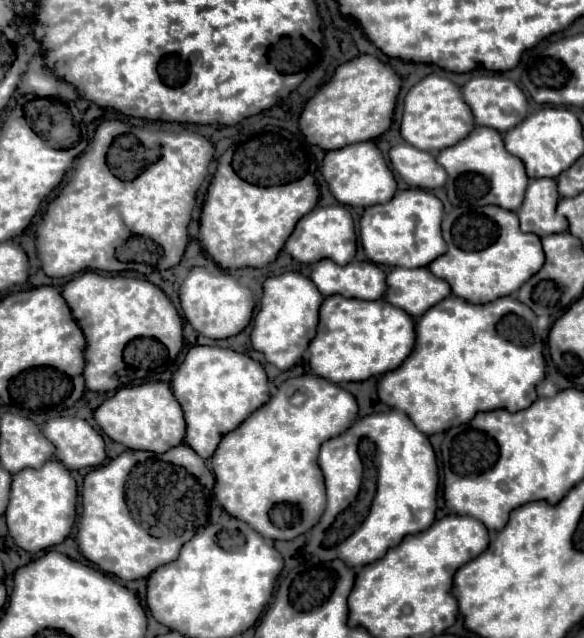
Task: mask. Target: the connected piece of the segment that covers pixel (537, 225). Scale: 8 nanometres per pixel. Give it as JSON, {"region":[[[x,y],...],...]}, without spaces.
{"region":[[[531,179],[525,191],[525,201],[517,209],[521,229],[539,237],[561,233],[567,229],[567,221],[555,213],[559,193],[555,179]]]}

